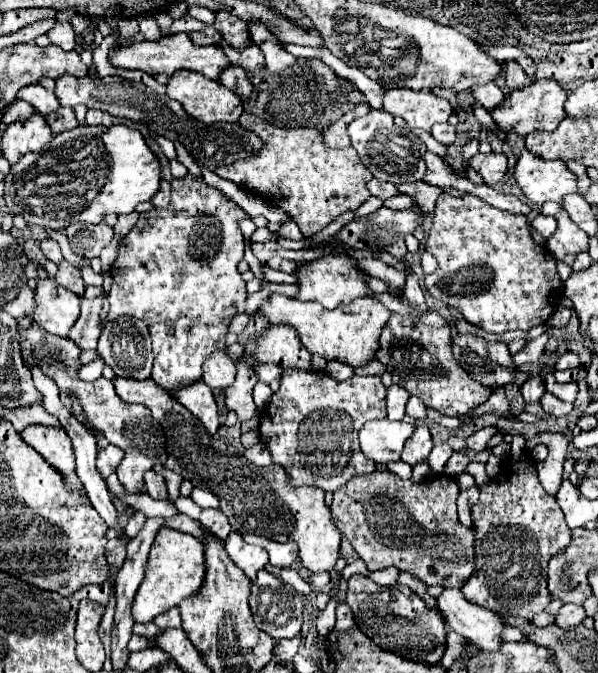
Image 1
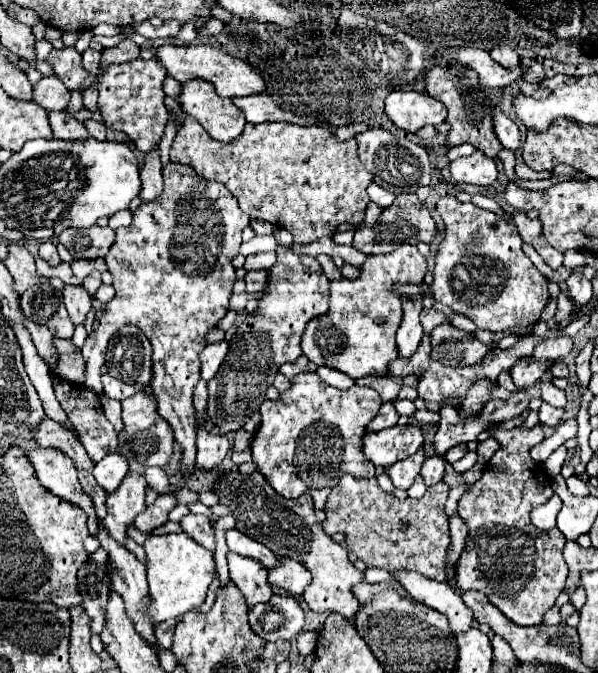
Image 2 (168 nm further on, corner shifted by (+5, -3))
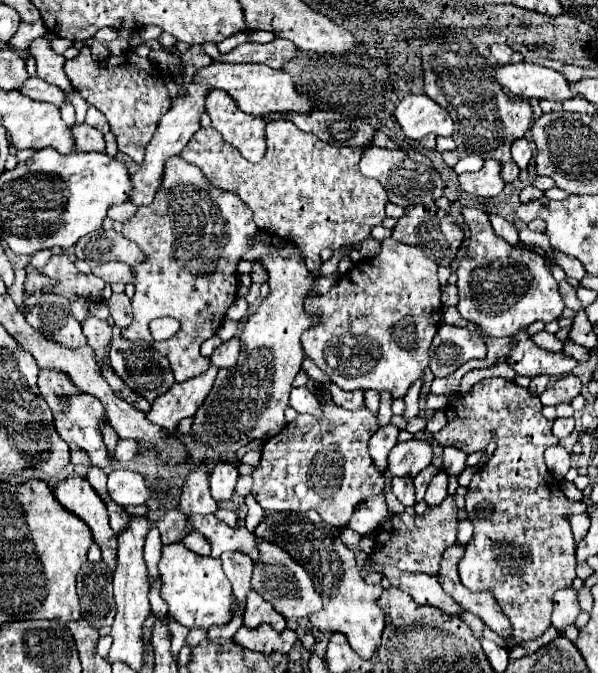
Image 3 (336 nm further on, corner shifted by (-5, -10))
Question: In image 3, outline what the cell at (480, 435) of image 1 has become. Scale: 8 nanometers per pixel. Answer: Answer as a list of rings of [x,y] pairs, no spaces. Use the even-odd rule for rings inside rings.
[[[448,446],[444,448],[444,460],[442,460],[442,466],[444,470],[450,474],[450,476],[458,476],[466,470],[466,458],[468,454],[462,452],[460,448],[454,448],[454,446]]]

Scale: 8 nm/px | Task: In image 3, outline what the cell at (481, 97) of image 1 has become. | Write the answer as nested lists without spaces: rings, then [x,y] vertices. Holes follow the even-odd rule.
[[[526,138],[514,140],[514,144],[512,144],[512,158],[518,164],[518,168],[526,168],[528,162],[530,162],[530,156],[532,156],[532,150],[530,150],[528,140]]]

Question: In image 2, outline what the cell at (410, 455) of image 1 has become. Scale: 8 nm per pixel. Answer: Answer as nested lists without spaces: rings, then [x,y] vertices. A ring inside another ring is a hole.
[[[420,449],[412,457],[408,457],[404,461],[396,461],[394,465],[390,465],[386,469],[386,475],[392,479],[396,489],[404,489],[406,491],[414,483],[416,475],[420,473],[420,467],[422,467],[424,459],[426,459],[426,453],[424,453],[424,449]]]

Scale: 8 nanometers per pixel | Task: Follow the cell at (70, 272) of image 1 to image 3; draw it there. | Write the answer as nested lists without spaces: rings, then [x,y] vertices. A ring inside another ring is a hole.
[[[88,314],[86,320],[82,322],[82,330],[88,338],[88,344],[98,352],[98,362],[102,362],[102,350],[112,340],[112,328],[108,326],[106,320],[100,320],[94,314]]]

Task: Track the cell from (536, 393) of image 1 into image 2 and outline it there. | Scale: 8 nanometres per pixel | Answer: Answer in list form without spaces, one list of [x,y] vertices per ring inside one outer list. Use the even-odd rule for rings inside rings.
[[[522,357],[520,361],[516,361],[516,365],[512,365],[510,369],[516,389],[532,387],[550,369],[550,365],[552,361],[532,361],[532,357]]]

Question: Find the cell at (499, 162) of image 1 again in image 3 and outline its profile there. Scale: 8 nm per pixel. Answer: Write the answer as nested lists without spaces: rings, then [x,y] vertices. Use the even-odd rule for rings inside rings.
[[[488,158],[478,172],[460,174],[458,180],[460,180],[460,188],[464,192],[484,196],[484,198],[498,196],[504,188],[504,182],[500,176],[500,164],[494,158]]]

